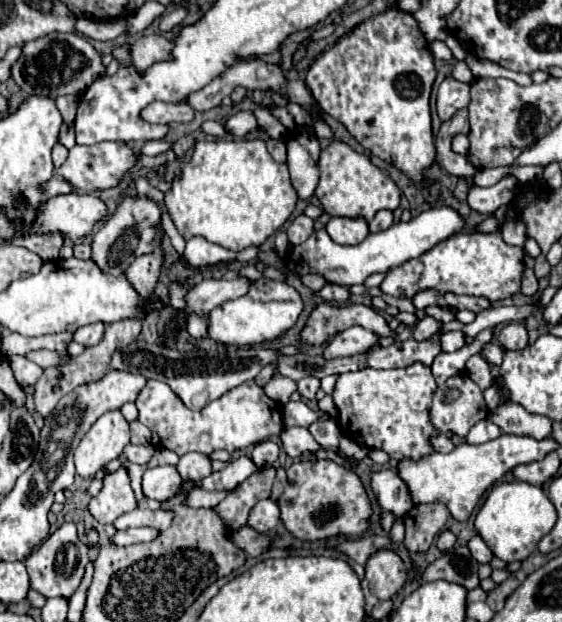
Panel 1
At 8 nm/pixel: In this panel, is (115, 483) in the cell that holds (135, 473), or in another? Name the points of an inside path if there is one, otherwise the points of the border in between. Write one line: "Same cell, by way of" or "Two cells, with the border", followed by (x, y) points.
Two cells, with the border (121, 467), (125, 469), (125, 471), (128, 473), (128, 476), (130, 477), (130, 482), (132, 488), (134, 489), (134, 494), (136, 495), (137, 505)

